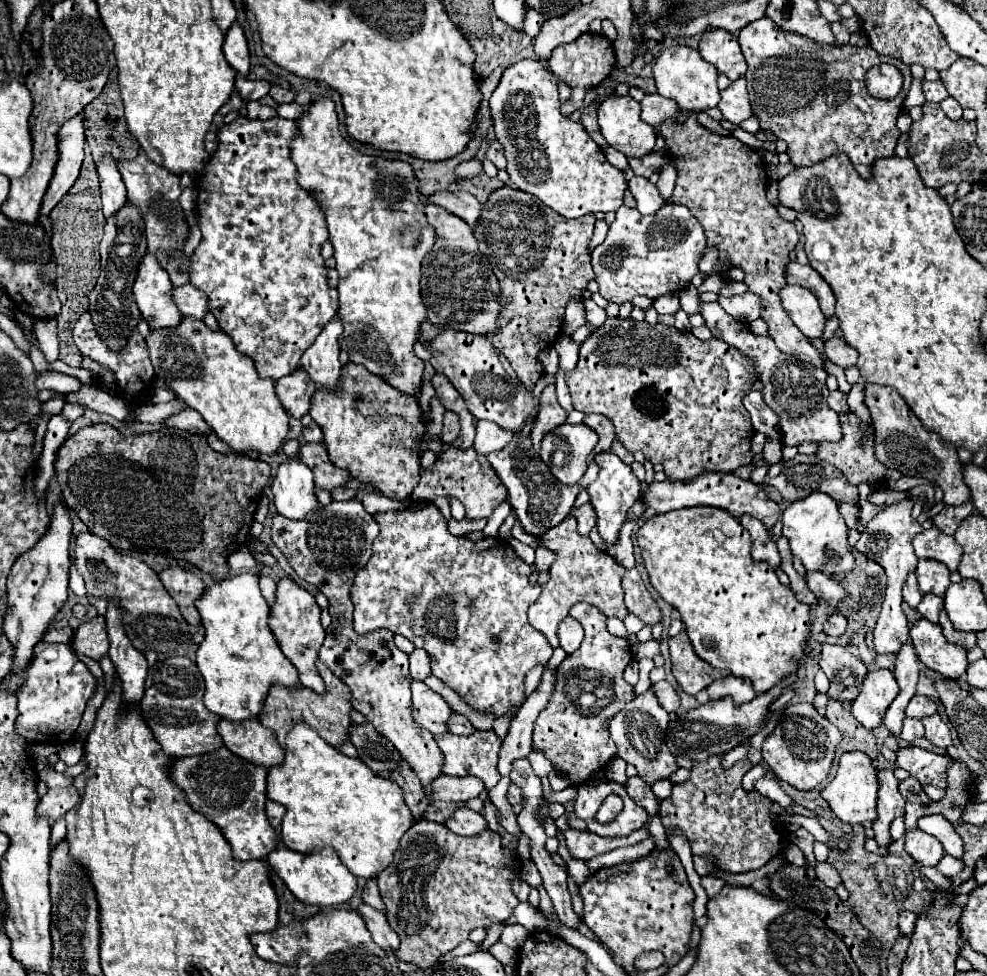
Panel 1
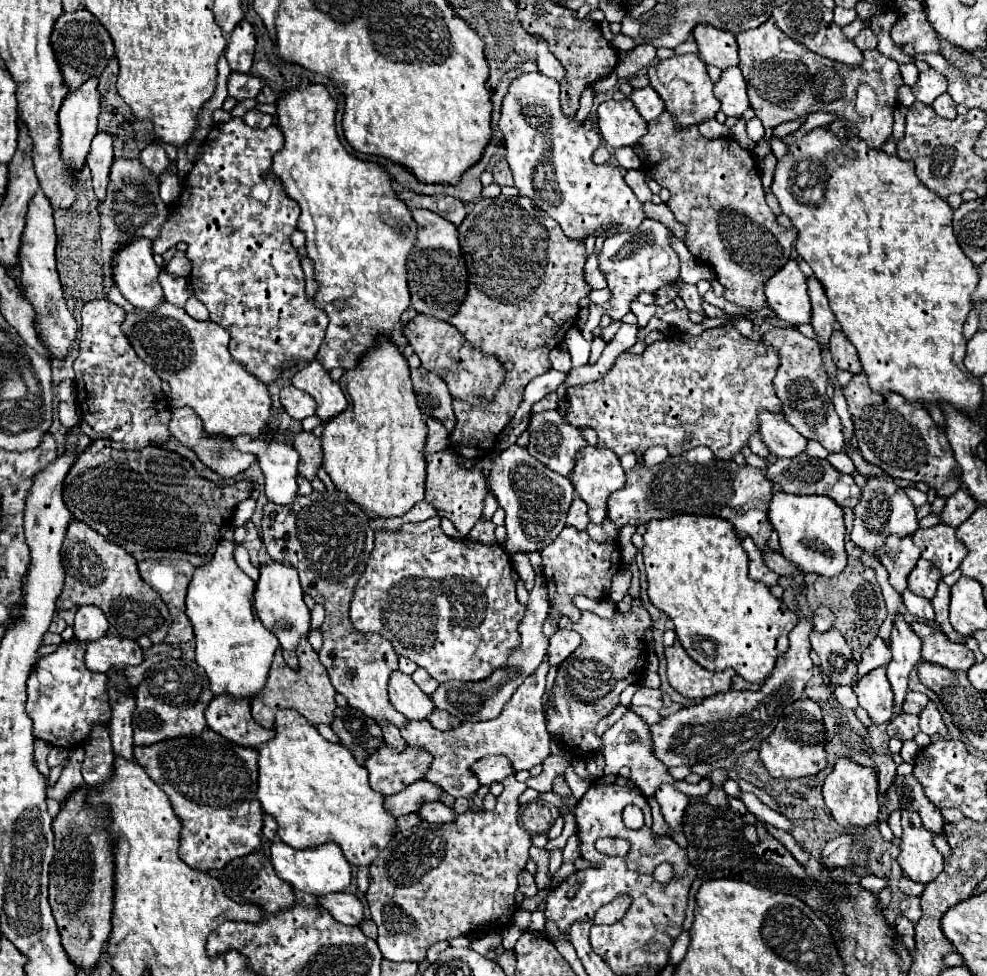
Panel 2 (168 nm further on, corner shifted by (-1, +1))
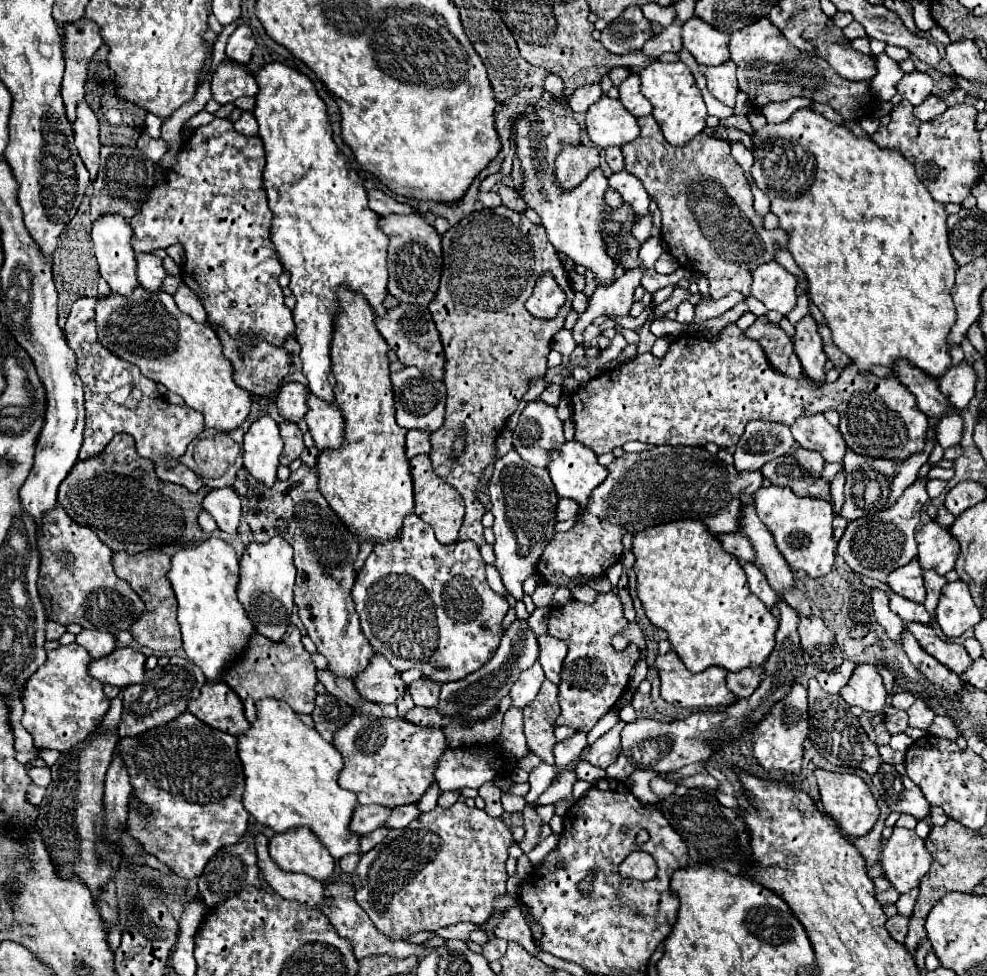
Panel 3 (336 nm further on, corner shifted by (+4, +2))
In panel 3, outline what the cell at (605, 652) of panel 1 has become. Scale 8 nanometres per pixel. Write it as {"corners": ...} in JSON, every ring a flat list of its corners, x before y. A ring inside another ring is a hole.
{"corners":[[616,593,598,595,592,605,570,601,566,605,552,607,548,615,548,633,568,645,558,695,562,711,556,719,556,725,568,725,576,731,588,733,620,699,628,687,630,671,640,659,640,649,636,645,628,645,628,649,622,653,616,653,612,647,612,637,626,625,628,621,622,613,622,603]]}

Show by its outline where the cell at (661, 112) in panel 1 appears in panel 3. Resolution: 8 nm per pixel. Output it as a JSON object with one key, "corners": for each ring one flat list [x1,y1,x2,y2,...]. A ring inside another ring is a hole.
{"corners":[[632,71,622,81,622,85,620,85,620,101,636,117,642,117,642,115,650,115,652,113,650,101,640,93,640,75,636,71]]}

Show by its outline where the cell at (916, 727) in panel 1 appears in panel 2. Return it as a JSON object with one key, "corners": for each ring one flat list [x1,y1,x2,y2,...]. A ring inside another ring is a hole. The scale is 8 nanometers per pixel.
{"corners":[[905,712,895,716,887,726,887,734,899,740,913,740,917,732,919,732,919,716,905,714]]}

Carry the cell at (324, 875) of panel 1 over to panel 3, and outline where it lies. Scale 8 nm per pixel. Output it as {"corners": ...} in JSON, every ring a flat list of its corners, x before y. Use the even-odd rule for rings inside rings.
{"corners":[[296,827,282,835,274,833,270,839,270,857,280,869,306,873,318,881,326,881,334,871,332,855,314,839,314,835,310,835,308,827]]}

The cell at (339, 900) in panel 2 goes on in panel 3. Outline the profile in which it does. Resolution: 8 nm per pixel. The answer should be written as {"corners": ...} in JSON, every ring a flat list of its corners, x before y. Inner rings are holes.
{"corners":[[262,833,256,835,256,851,258,851,258,867,262,869,264,879,280,897,298,901,312,909,318,909,318,905,328,903,324,899,324,883,320,883,308,875,302,875,302,873,274,871,276,863,268,855,268,839]]}

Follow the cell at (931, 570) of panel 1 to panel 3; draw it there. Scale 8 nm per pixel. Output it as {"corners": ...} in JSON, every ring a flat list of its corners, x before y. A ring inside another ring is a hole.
{"corners":[[916,559,910,561,910,563,904,565,904,567,898,567,892,575,888,575,886,585,888,585,894,593,898,593,898,595,902,595,902,597,906,597,906,599,910,599,910,601,924,603,926,591,924,591,922,567,916,563]]}

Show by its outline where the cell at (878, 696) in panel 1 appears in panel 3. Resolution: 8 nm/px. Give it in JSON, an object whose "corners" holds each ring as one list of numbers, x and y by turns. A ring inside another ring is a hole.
{"corners":[[862,663,854,669,850,683,840,691,842,699,848,705,858,705,864,711,882,711,886,703,886,689,882,685,882,677,878,675,876,665]]}

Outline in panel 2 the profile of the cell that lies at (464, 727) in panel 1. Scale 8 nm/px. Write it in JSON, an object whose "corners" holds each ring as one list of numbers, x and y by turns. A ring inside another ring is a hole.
{"corners":[[435,710,429,718,429,722,437,728,437,730,451,730,451,728,457,728,461,722,455,720,455,716,451,716,449,712,443,712,443,710]]}

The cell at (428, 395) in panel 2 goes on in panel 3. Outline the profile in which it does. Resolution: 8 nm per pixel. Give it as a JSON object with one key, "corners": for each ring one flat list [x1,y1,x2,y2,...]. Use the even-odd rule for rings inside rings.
{"corners":[[404,367,402,371,392,373,390,379,396,401,396,423,404,429,420,429,426,433,436,431,444,421,444,401,446,401,444,383,416,367]]}

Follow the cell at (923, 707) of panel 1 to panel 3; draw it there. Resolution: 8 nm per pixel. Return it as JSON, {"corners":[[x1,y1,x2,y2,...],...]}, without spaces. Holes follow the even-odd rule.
{"corners":[[902,691,902,693,894,693,894,695,892,695,890,705,896,707,896,709,908,709,910,703,914,703,914,701,916,701,914,695,910,695,908,691]]}

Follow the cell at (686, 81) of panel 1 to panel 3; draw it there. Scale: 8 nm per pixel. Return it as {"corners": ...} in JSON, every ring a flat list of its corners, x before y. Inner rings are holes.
{"corners":[[682,61,650,63,646,69,642,69,640,79,642,79,640,91,652,103,652,107,654,107,652,117,660,125,660,129,664,133,664,139,670,145,682,147,706,127,706,117,708,117,706,105,704,105,700,89,696,87,696,81,694,81,686,63,682,63]]}

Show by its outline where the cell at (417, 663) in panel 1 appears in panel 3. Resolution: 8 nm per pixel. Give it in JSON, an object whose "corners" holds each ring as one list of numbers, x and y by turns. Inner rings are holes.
{"corners":[[420,679,420,681,414,681,410,687,412,687,412,699,416,705,420,705,420,707,436,707,438,705,438,695,440,695,438,683,424,685]]}

